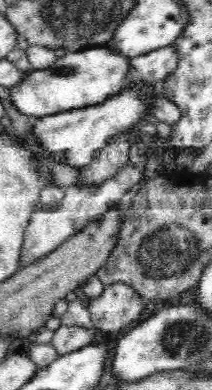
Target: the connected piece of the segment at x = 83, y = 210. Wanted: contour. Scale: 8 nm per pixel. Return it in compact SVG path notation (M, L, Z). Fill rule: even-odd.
M128 163L114 177L106 179L102 185L71 185L67 187L67 189L64 189L64 195L57 208L45 210L38 207L34 209L34 213L32 213L32 217L29 217L28 225L25 227L19 269L41 261L59 244L64 243L70 236L86 227L95 217L118 203L122 196L134 187L138 181L141 183L145 180L144 176L144 172L133 166L132 163Z

